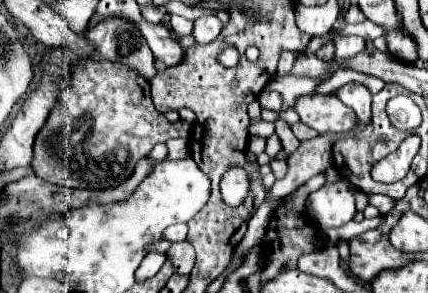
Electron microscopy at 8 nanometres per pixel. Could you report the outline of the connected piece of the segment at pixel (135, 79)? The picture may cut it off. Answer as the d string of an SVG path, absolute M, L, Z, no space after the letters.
M87 61L87 65L79 65L73 81L61 93L59 103L53 107L47 123L37 133L31 167L35 175L67 189L109 189L127 181L137 161L147 157L157 143L165 143L171 137L189 137L189 131L189 123L169 123L165 115L153 107L149 81L135 69L113 61Z

